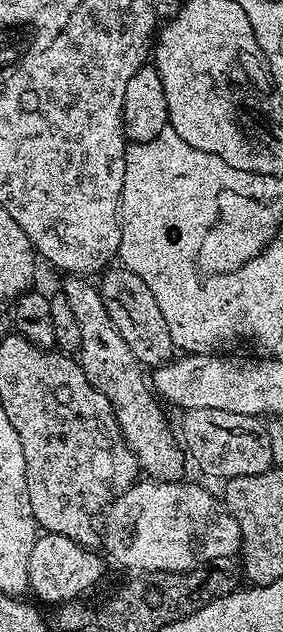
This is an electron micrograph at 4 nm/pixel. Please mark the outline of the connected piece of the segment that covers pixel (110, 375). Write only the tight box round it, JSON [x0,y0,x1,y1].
[62,277,186,481]

